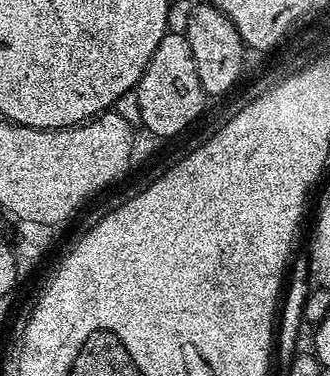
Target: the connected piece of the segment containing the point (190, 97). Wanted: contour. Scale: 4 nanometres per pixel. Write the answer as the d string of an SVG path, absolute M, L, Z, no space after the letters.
M168 31L164 39L160 39L160 47L156 47L144 75L138 81L137 93L142 129L147 133L155 133L159 139L184 132L201 115L202 104L208 101L208 95L200 85L196 59L192 59L192 47L188 47L185 32Z

